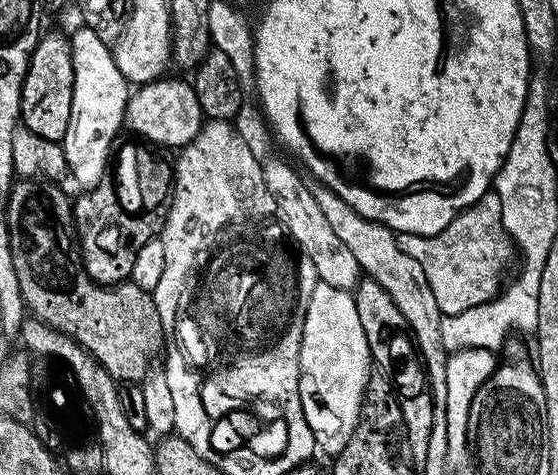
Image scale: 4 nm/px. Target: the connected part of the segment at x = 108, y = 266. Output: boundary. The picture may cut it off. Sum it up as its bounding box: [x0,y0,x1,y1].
[73,179,156,286]

